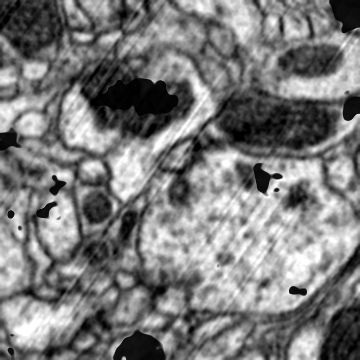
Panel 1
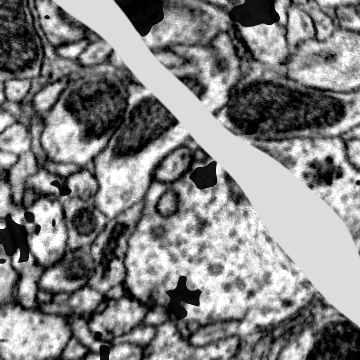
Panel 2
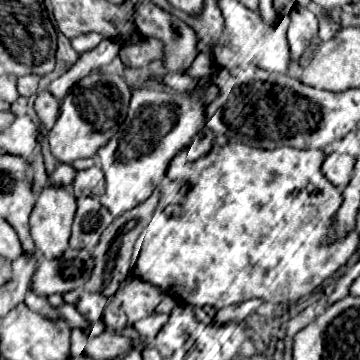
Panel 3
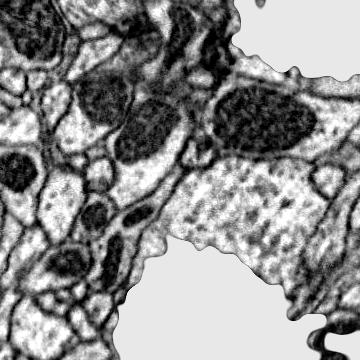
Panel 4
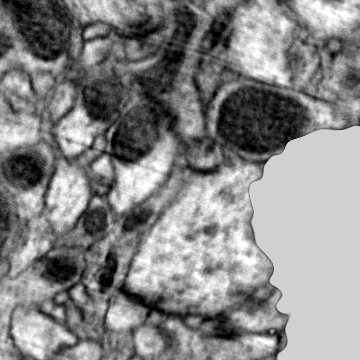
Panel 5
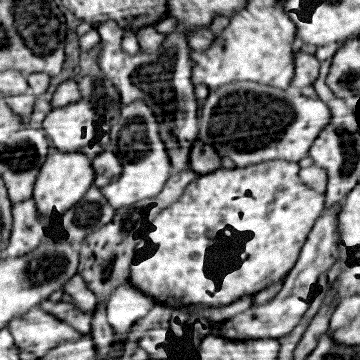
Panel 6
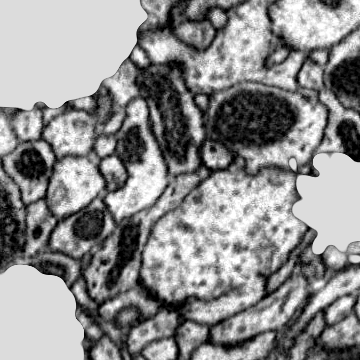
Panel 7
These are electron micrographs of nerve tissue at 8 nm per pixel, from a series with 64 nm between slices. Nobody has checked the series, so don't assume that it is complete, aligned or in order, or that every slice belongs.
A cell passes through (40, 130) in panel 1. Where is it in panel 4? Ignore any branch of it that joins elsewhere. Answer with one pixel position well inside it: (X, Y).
(22, 128)

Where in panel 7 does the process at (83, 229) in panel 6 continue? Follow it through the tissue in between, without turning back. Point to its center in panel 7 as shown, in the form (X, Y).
(77, 235)

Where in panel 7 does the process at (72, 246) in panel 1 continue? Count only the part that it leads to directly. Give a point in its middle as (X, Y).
(77, 181)

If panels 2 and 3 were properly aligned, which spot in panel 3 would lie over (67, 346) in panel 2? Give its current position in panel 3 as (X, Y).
(72, 344)

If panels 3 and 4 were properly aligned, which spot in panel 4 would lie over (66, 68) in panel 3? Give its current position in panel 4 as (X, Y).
(72, 59)

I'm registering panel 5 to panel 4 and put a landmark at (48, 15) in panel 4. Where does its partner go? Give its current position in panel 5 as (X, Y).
(52, 13)

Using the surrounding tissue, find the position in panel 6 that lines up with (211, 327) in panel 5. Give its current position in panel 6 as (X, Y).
(215, 328)

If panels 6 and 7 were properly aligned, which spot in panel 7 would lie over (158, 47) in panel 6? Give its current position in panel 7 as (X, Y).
(161, 53)

